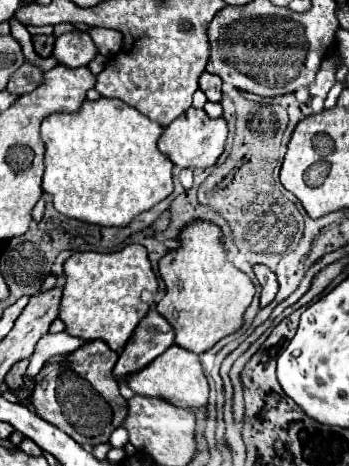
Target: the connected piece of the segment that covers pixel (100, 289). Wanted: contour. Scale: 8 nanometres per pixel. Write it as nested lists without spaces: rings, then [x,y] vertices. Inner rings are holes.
[[[127,245],[115,253],[75,253],[65,263],[67,283],[63,287],[61,315],[67,333],[85,341],[101,339],[113,351],[119,351],[133,337],[139,321],[149,313],[149,303],[141,301],[145,291],[157,291],[159,279],[149,263],[143,245]]]

